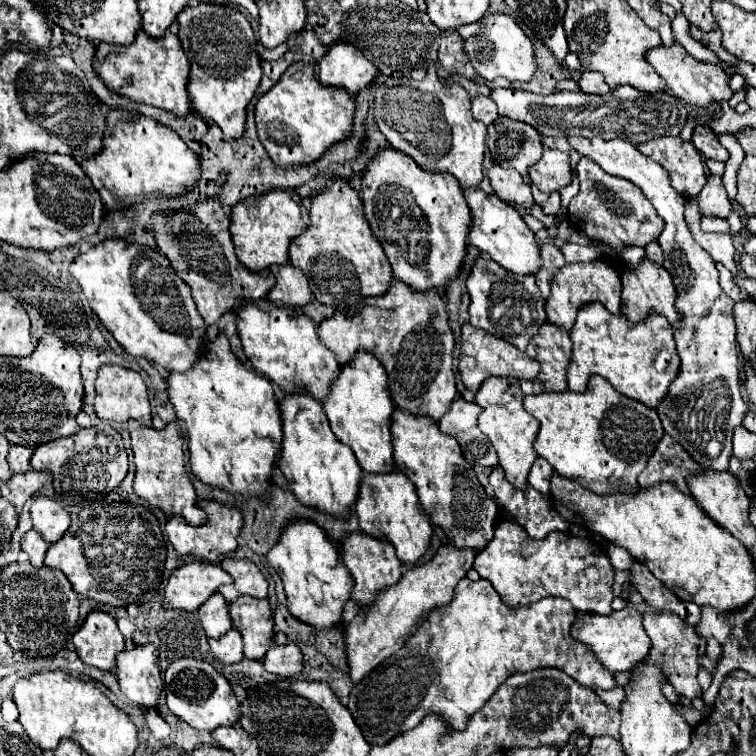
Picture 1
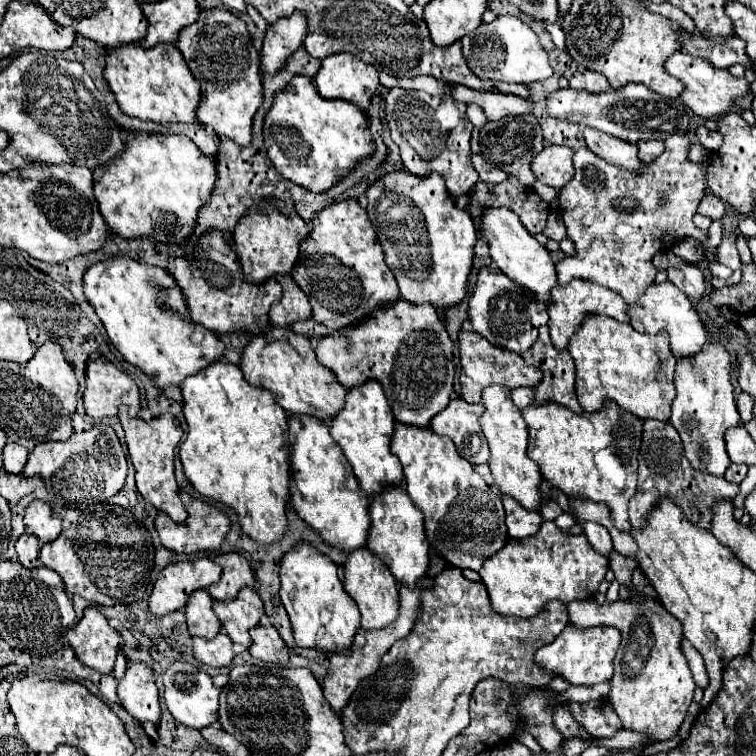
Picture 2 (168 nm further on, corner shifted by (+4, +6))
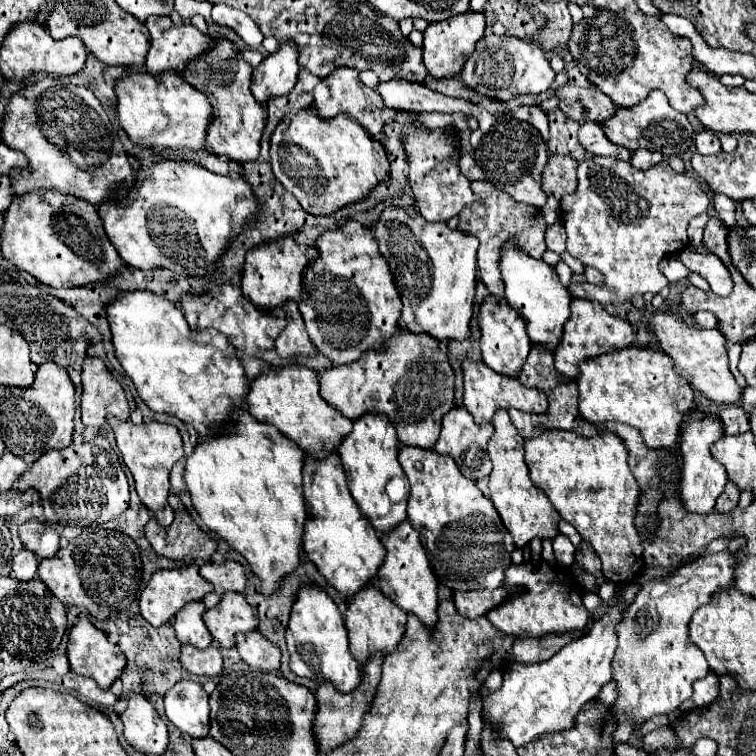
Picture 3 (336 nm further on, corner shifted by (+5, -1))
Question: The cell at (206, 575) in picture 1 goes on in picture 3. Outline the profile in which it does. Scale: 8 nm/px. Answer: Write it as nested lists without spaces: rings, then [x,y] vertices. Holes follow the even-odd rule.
[[[191,564],[185,568],[175,568],[175,570],[157,570],[151,576],[151,582],[147,584],[147,588],[141,592],[141,600],[139,600],[139,610],[141,616],[151,624],[151,626],[163,626],[167,624],[187,602],[191,600],[203,600],[205,594],[209,594],[213,590],[213,584],[207,582],[201,574],[199,574],[199,566]]]

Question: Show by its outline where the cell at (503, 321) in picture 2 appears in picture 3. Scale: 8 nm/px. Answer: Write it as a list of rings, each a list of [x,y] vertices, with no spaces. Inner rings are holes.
[[[489,294],[479,308],[477,322],[479,322],[479,330],[481,330],[479,344],[481,344],[483,362],[501,374],[519,374],[521,366],[527,360],[529,350],[531,350],[531,340],[527,336],[523,318],[519,314],[515,314],[515,310],[507,304],[505,298],[501,298],[497,302],[497,298],[493,294]]]

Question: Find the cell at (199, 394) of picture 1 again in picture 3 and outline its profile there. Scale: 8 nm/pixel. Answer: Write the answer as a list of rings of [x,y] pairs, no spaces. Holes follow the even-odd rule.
[[[243,410],[233,422],[231,432],[219,432],[215,436],[201,438],[195,444],[193,454],[187,456],[185,462],[183,480],[187,484],[195,510],[209,530],[217,532],[221,538],[227,540],[231,548],[245,556],[253,572],[263,582],[263,594],[275,592],[279,580],[285,574],[293,572],[299,564],[301,532],[307,520],[301,492],[301,466],[303,450],[291,438],[283,436],[283,432],[279,432],[275,426],[255,420],[247,410]]]

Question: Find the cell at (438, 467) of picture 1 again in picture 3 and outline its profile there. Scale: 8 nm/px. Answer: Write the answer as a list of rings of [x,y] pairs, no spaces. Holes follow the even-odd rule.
[[[403,446],[399,450],[399,464],[411,484],[407,518],[421,534],[437,578],[453,592],[499,588],[503,584],[503,572],[511,564],[515,542],[507,528],[503,528],[493,502],[483,496],[471,478],[459,472],[451,456]],[[487,520],[489,524],[483,524]]]

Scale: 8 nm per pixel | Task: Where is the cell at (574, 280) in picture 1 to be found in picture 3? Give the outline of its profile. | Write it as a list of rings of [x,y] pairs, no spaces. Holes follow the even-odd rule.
[[[573,298],[571,300],[571,316],[563,326],[561,342],[555,348],[555,368],[569,378],[579,376],[579,362],[585,358],[593,358],[611,350],[619,350],[631,346],[635,342],[635,330],[627,320],[611,316],[601,302],[589,298]]]

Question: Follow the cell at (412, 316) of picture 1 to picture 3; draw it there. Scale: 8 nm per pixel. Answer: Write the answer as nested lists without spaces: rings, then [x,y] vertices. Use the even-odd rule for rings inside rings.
[[[399,328],[381,350],[367,350],[351,364],[331,366],[319,374],[321,396],[337,410],[355,420],[365,412],[385,412],[397,432],[403,432],[403,446],[433,448],[439,438],[441,418],[455,406],[455,372],[441,344],[425,332]]]

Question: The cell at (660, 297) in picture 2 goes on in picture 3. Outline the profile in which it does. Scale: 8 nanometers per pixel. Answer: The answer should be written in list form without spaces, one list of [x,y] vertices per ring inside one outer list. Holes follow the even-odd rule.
[[[663,310],[663,312],[655,312],[651,316],[649,332],[653,334],[653,340],[659,344],[659,348],[673,358],[673,370],[683,380],[687,380],[691,384],[691,388],[703,392],[707,398],[711,398],[715,402],[731,404],[731,402],[739,400],[741,388],[729,370],[725,340],[719,330],[693,328],[683,320],[683,316]]]

